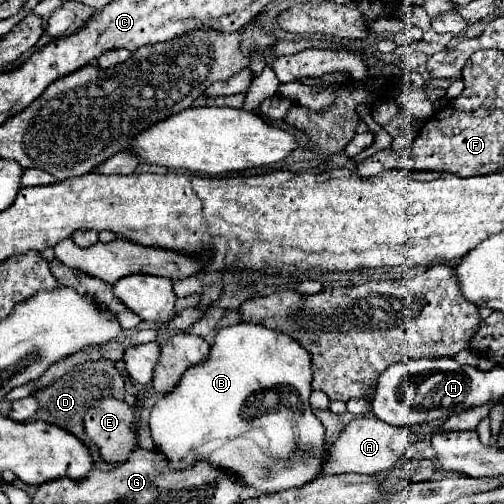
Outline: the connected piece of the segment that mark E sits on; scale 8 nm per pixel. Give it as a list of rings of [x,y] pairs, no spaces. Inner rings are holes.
[[[110,398],[98,402],[90,412],[86,412],[86,418],[82,418],[88,438],[100,450],[100,456],[112,466],[126,462],[130,450],[138,446],[138,438],[130,426],[132,412],[132,406],[124,400]]]

